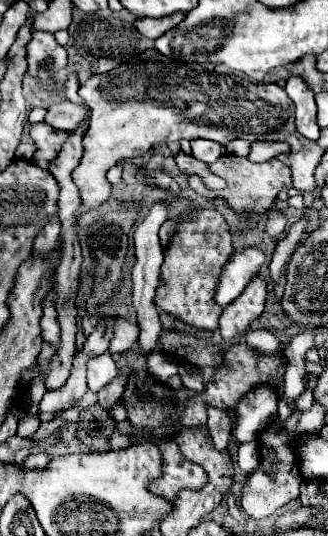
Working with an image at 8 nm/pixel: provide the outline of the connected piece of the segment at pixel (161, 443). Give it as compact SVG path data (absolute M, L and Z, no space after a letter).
M159 437L155 443L163 455L163 471L159 479L149 483L149 491L153 495L173 501L177 495L177 489L201 489L205 485L207 475L203 467L187 461L181 455L175 439Z

